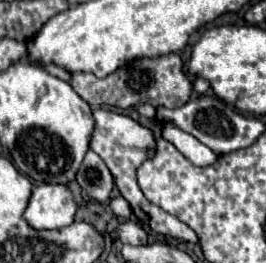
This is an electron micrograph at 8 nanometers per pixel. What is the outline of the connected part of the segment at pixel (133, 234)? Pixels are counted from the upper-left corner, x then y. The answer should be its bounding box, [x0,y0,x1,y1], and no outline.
[116,222,148,246]

